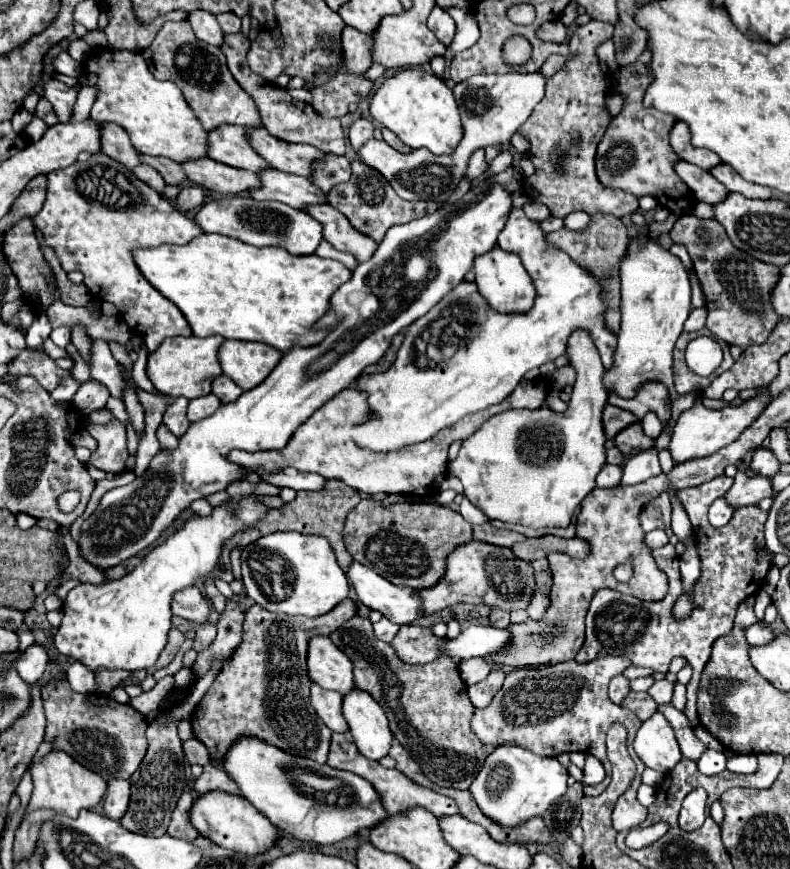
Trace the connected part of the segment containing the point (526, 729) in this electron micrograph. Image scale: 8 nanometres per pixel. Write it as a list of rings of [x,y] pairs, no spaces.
[[[608,655],[594,659],[590,663],[576,663],[576,661],[564,661],[556,665],[544,665],[536,669],[514,669],[506,675],[504,687],[496,693],[494,701],[486,709],[478,709],[472,717],[472,729],[478,735],[478,739],[486,745],[504,745],[508,741],[518,743],[520,747],[544,755],[544,757],[556,757],[566,751],[584,751],[594,755],[604,766],[605,779],[598,785],[584,786],[583,791],[587,796],[597,796],[605,791],[611,781],[611,763],[608,763],[602,749],[606,749],[606,729],[612,723],[622,723],[628,729],[628,751],[630,757],[636,763],[636,775],[634,783],[620,795],[614,813],[612,813],[612,825],[616,831],[628,831],[636,825],[640,825],[646,819],[646,807],[642,807],[636,799],[636,791],[640,787],[640,775],[644,771],[644,763],[638,759],[638,755],[632,749],[632,741],[636,731],[640,729],[642,721],[634,717],[632,711],[626,711],[620,705],[614,705],[608,695],[608,681],[622,673],[626,667],[630,667],[630,659],[622,655]]]

